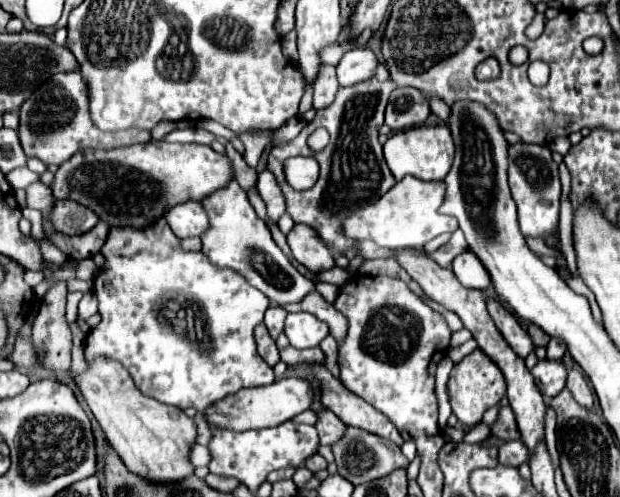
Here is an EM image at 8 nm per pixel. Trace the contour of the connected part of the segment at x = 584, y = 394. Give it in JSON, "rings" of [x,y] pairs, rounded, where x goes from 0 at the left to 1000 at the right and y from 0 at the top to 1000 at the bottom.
{"rings":[[[923,742],[916,746],[916,771],[913,779],[919,783],[923,799],[942,815],[945,823],[958,823],[958,795],[955,795],[955,783],[948,775],[948,767],[942,763],[942,751],[932,746],[932,742]]]}

